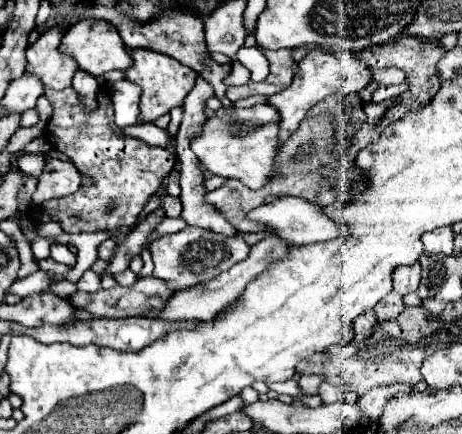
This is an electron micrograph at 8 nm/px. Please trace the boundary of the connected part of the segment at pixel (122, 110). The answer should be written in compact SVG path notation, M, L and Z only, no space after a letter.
M113 84L109 98L115 108L115 124L119 128L141 124L139 122L139 99L141 88L136 84Z

